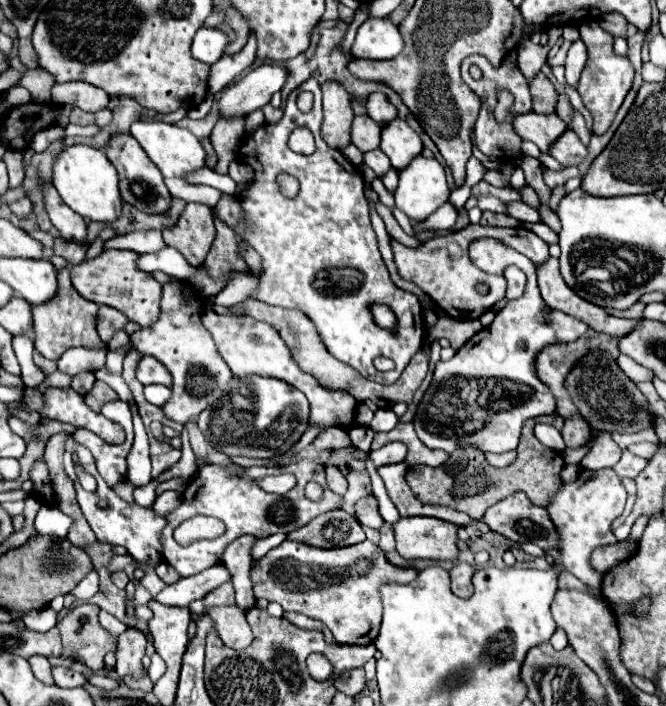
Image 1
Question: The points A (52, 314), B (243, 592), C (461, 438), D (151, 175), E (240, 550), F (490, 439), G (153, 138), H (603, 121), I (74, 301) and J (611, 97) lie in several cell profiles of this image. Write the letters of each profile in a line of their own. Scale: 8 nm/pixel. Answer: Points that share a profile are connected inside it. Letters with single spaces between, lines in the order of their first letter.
A I
B E
C F
D
G
H J

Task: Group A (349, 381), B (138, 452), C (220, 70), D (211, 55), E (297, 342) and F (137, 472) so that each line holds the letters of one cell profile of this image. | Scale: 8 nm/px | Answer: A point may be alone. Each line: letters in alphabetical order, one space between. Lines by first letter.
A E
B F
C
D

